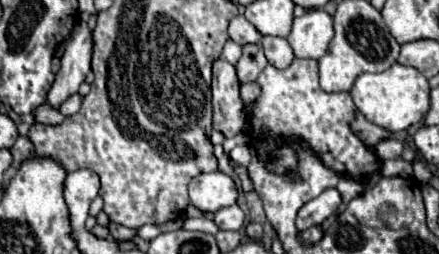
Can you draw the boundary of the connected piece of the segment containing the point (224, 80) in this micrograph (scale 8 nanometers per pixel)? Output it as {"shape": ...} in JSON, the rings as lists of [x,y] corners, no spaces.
{"shape":[[[218,59],[212,73],[214,129],[222,131],[224,137],[234,137],[238,131],[242,131],[242,125],[246,121],[236,69],[228,61]]]}

